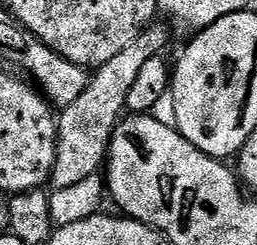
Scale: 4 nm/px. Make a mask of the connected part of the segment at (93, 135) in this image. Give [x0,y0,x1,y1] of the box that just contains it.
[50,24,168,190]

